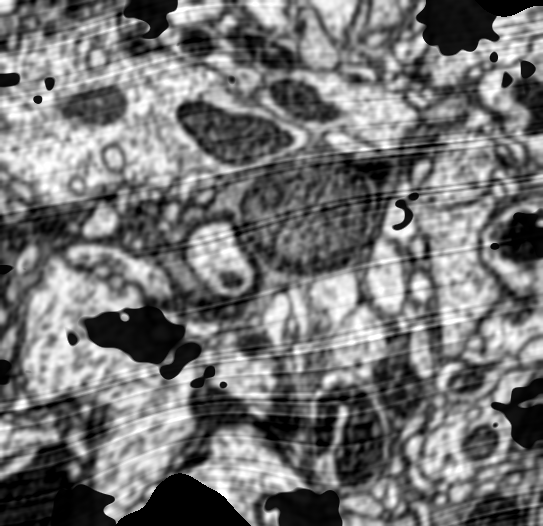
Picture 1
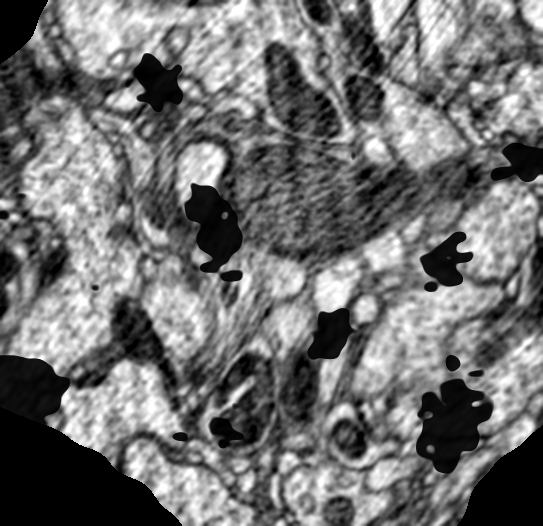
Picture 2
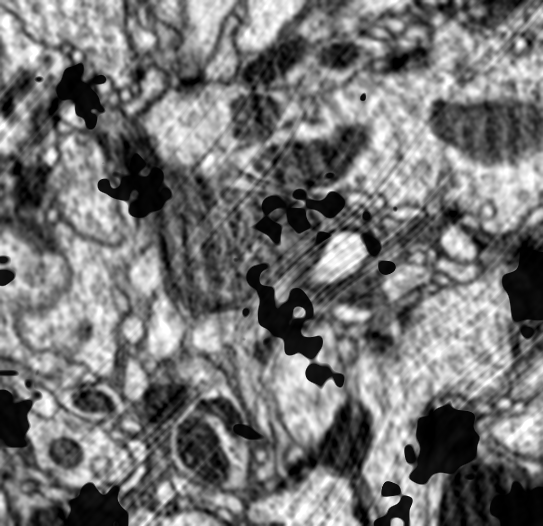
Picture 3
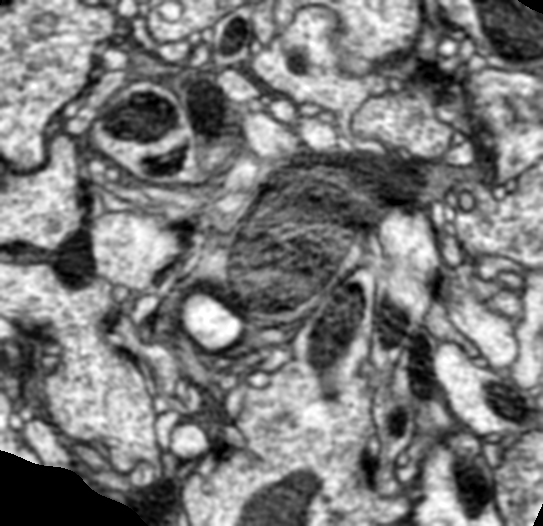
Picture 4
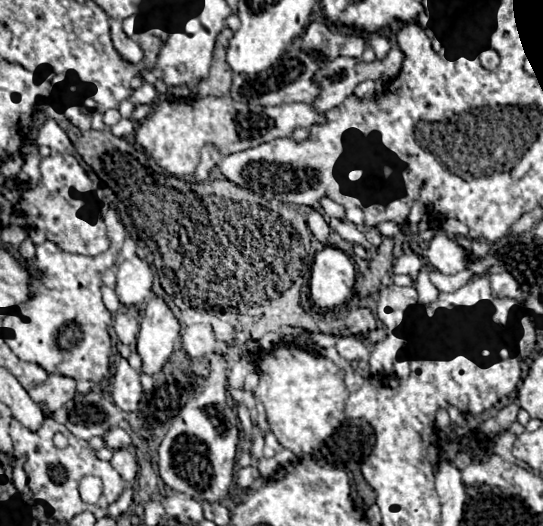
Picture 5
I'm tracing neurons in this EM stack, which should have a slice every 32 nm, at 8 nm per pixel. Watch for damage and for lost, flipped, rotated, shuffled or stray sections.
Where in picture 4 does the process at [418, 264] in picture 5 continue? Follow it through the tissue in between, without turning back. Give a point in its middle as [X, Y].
[194, 401]

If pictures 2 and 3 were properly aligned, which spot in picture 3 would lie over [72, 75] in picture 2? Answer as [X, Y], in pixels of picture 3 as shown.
[520, 237]

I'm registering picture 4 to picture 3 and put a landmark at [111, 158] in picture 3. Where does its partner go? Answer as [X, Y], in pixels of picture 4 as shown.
[412, 162]

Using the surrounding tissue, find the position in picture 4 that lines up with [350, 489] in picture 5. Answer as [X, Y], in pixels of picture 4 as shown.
[35, 248]

